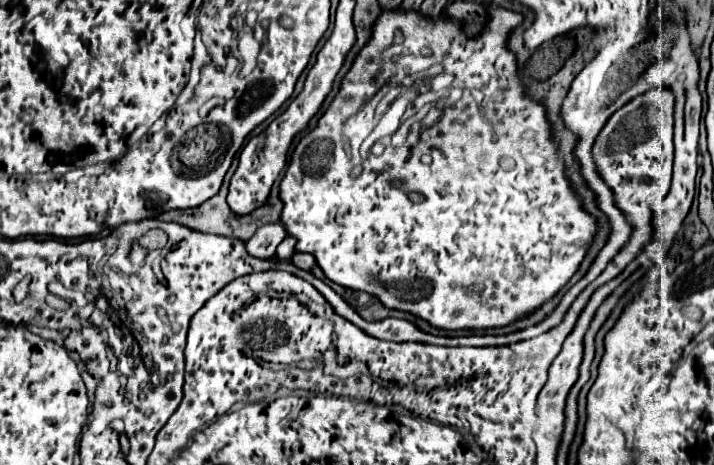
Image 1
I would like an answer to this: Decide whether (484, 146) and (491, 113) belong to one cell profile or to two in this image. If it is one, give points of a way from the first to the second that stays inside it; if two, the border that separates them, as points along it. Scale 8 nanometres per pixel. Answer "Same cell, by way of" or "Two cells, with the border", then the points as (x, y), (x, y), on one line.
Same cell, by way of (487, 130)

